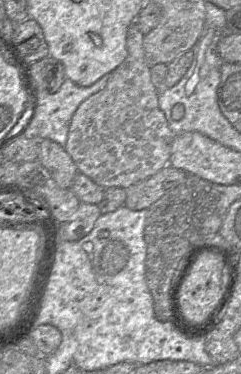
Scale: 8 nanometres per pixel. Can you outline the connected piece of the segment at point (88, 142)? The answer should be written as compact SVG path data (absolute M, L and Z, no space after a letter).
M133 23L127 31L126 59L112 72L106 86L84 100L75 111L65 150L78 172L103 188L130 187L169 164L174 134L159 108L143 48L144 35Z

